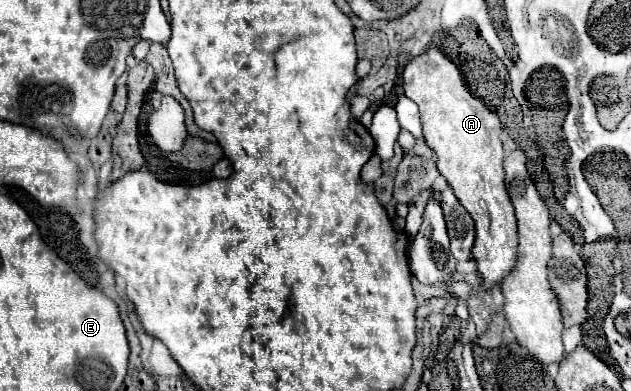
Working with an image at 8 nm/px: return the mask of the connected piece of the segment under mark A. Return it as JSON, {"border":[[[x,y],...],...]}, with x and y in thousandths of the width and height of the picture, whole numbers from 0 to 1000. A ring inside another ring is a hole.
{"border":[[[681,123],[653,148],[640,184],[640,240],[666,276],[672,358],[694,399],[694,435],[716,476],[729,522],[754,568],[754,614],[748,655],[758,675],[764,737],[777,742],[818,680],[821,573],[808,501],[799,471],[799,384],[792,363],[792,307],[735,220],[732,189],[697,128]]]}

